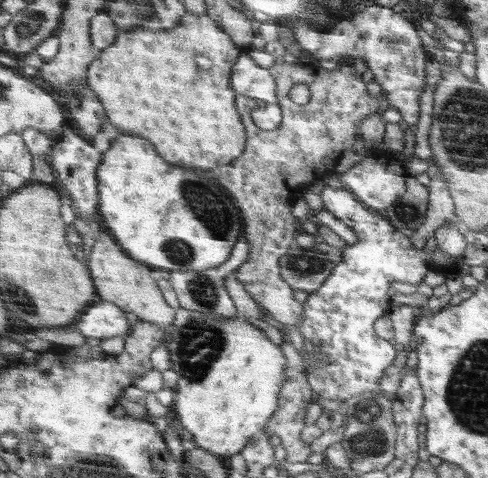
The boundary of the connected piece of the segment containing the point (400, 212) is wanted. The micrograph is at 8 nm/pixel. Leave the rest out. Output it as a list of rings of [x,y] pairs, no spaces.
[[[408,176],[406,190],[388,208],[384,214],[395,229],[410,236],[422,226],[429,207],[429,189],[416,177]]]

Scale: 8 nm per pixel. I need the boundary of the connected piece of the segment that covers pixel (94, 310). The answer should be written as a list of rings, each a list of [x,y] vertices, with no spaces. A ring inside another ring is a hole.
[[[110,301],[93,304],[75,329],[90,338],[101,339],[102,348],[108,354],[122,355],[127,347],[126,336],[133,329],[126,312],[125,308]]]

